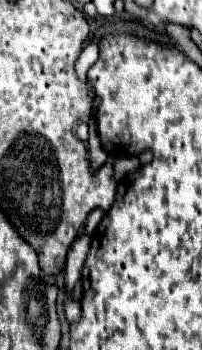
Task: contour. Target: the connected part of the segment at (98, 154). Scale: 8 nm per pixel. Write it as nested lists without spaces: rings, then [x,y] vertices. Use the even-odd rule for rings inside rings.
[[[93,116],[89,120],[89,130],[91,130],[89,132],[89,140],[87,140],[87,146],[89,146],[89,166],[91,166],[91,170],[99,170],[105,164],[105,160],[107,160],[107,152],[103,150],[101,142],[99,142],[99,136],[95,132]]]

